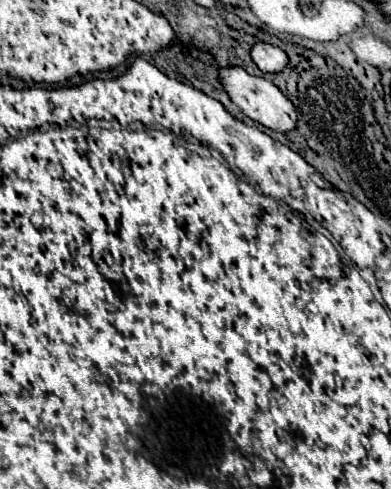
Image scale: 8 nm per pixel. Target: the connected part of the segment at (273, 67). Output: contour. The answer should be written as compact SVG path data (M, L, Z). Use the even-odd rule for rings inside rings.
M256 43L250 51L250 57L262 73L278 73L288 65L288 55L280 47L268 43Z

